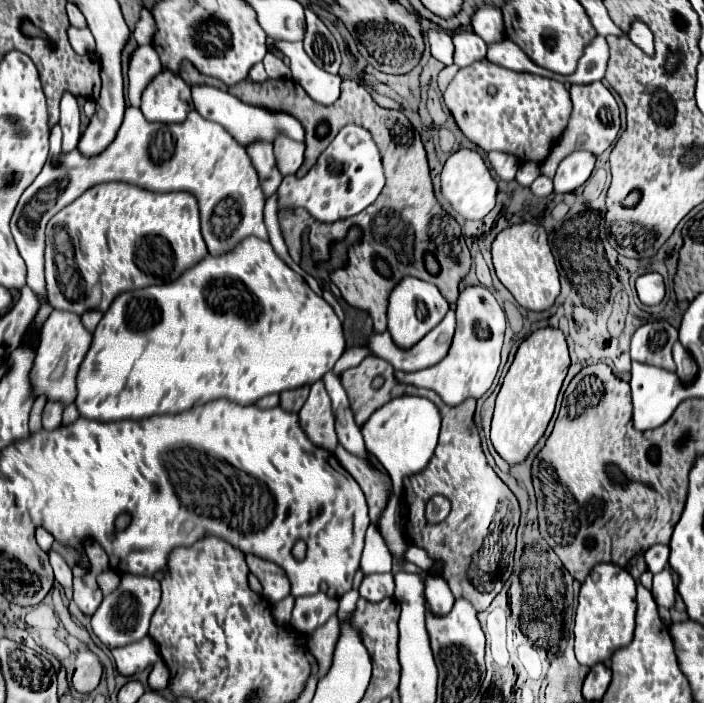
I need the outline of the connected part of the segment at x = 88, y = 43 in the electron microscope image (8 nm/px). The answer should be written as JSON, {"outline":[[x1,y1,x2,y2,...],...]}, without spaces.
{"outline":[[69,28,69,42,73,46,73,50,77,54,94,54,95,53,95,39,93,34,89,32,89,28]]}

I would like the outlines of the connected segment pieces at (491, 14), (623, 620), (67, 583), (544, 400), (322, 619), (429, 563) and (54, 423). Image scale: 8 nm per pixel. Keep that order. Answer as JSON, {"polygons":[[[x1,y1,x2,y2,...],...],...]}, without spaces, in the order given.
{"polygons":[[[483,4,477,8,471,20,473,30,487,42,499,42,505,36,505,26,503,26,503,14,497,6,493,4]],[[597,564,581,584,575,614,575,654,585,666,595,666,613,656,615,650,633,640,635,630,635,580,625,568,615,564]],[[49,552,49,562,55,570,55,580,63,586,63,588,71,588,71,580,73,580,73,574,71,574,71,568,69,564,57,554,57,552]],[[543,328,533,332,517,350,515,360,497,394,495,414,491,420,491,442,497,454,509,464,521,464,535,444,545,434,553,412,557,394,569,370,567,342,561,330]],[[317,594,317,596,299,596,295,598,291,626,301,634,311,634,315,628,323,626,329,616,337,612,337,600]],[[415,545,408,546,404,557,407,562,412,562,424,571,429,571,434,564,434,561,429,558,427,552]],[[47,404,43,410,43,428,47,428,47,430,57,428,61,424,63,410,65,410,63,404]]]}

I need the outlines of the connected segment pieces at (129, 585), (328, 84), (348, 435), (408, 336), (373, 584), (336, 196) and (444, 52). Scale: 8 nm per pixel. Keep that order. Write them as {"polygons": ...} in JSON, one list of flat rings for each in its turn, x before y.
{"polygons":[[[121,574,121,584,115,592,103,598,99,610,91,618,91,626,95,636,107,646,107,648,117,648,117,646,127,646,131,642,137,642,147,636,151,616,155,608,161,602,161,584,155,578,147,576,123,576]],[[277,42,279,52,290,60,292,80,300,84,307,94,320,104,333,104,339,98,341,76,321,70,307,56,301,42]],[[329,372,323,378,323,382,325,382,325,388,327,388,327,392,331,396,331,402,333,402,333,412,335,412,335,418,337,418,335,420,335,428,337,428,339,444,343,444,351,454,367,458,363,436,361,436,361,428,353,420,353,412,349,408,347,394,343,392,341,380,337,376,333,376,333,372]],[[407,276,391,292,389,312,387,312,387,318,389,318,389,328,387,330,393,338,393,342,399,348,407,350,407,348,413,348,427,332,431,332,443,320,447,310,449,310,449,304,445,302,441,292,433,284]],[[393,572,369,574,359,586,359,594,369,602,379,602,393,596,395,589]],[[347,124,339,130,335,140,319,156,317,164,307,172,307,176,297,178,296,175,291,175,283,178,277,190,277,204,279,210,305,208,319,222,335,222,365,210,371,202,375,202,375,198,383,190,383,184,385,176,381,158,371,134,361,126]],[[431,28,427,32,431,56,437,58,443,64,453,64,453,44,451,44,451,34,447,34,441,28]]]}

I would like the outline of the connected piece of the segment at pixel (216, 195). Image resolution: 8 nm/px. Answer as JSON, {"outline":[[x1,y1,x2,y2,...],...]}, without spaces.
{"outline":[[127,106,123,124,115,140,97,156,83,156,77,148,65,154,61,148,59,126,53,126,49,142,47,164,43,166,35,182,23,192,11,224,13,238,27,264,27,286,39,298,39,310,31,322,33,332,39,332,53,312,53,306,47,300,43,276,45,226,51,216,55,216,61,208,65,208,85,190,97,184,119,180,147,188,151,192,191,192,193,196,197,196,201,212,201,232,209,254,213,256,229,252,247,236,267,240,267,230,263,224,265,198,247,152,239,144,235,144,235,140,223,126,205,120,195,110,181,124,159,124,145,120,139,108]]}

